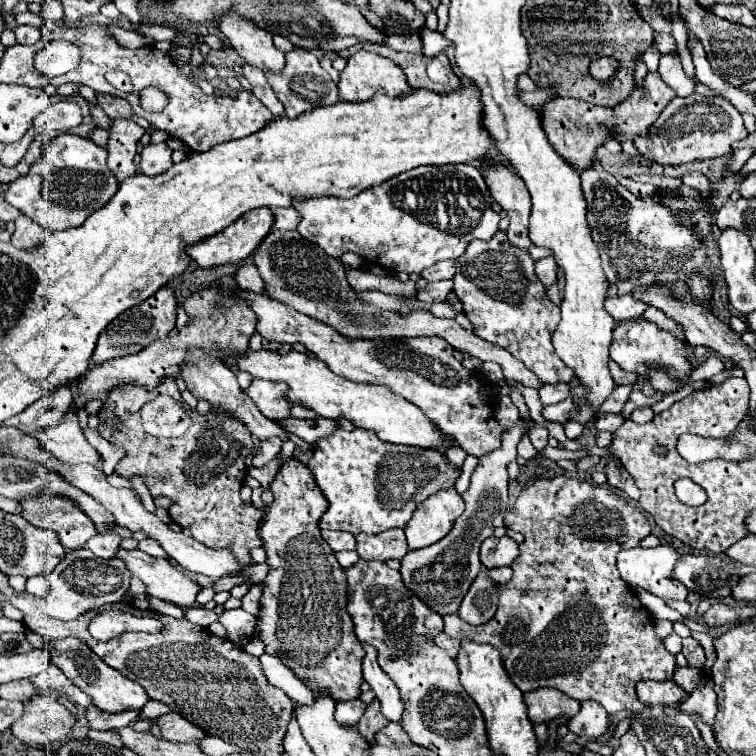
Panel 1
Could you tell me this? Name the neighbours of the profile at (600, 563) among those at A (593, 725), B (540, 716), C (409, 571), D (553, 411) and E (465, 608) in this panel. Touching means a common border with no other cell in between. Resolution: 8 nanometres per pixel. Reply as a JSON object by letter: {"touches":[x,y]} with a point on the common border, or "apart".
{"A":{"touches":[598,704]},"B":{"touches":[558,692]},"C":{"touches":[503,518]},"D":"apart","E":{"touches":[486,621]}}

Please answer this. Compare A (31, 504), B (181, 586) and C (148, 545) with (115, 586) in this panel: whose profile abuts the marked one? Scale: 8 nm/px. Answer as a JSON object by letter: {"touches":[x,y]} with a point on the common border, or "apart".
{"A":{"touches":[75,549]},"B":{"touches":[125,565]},"C":"apart"}

